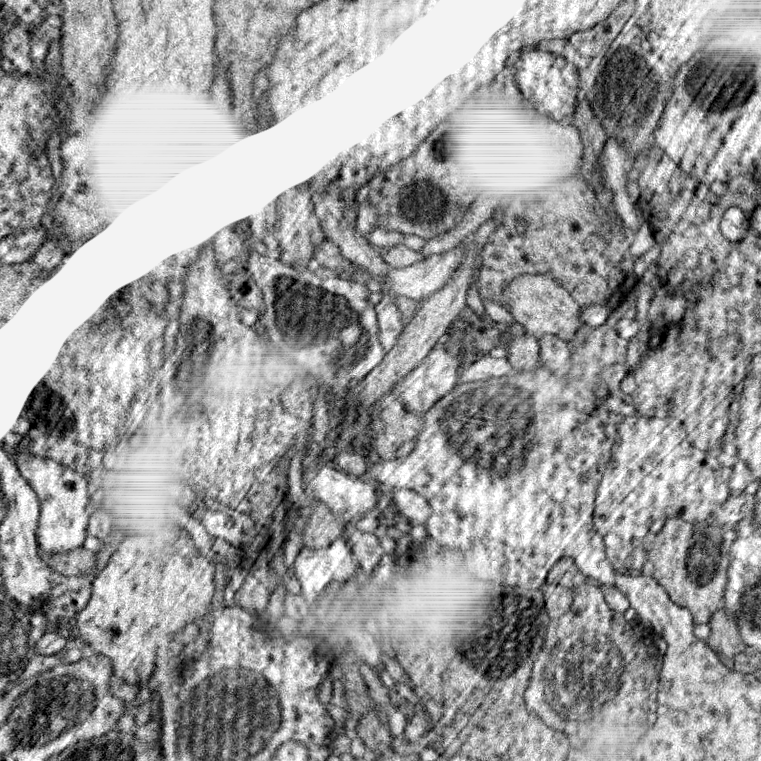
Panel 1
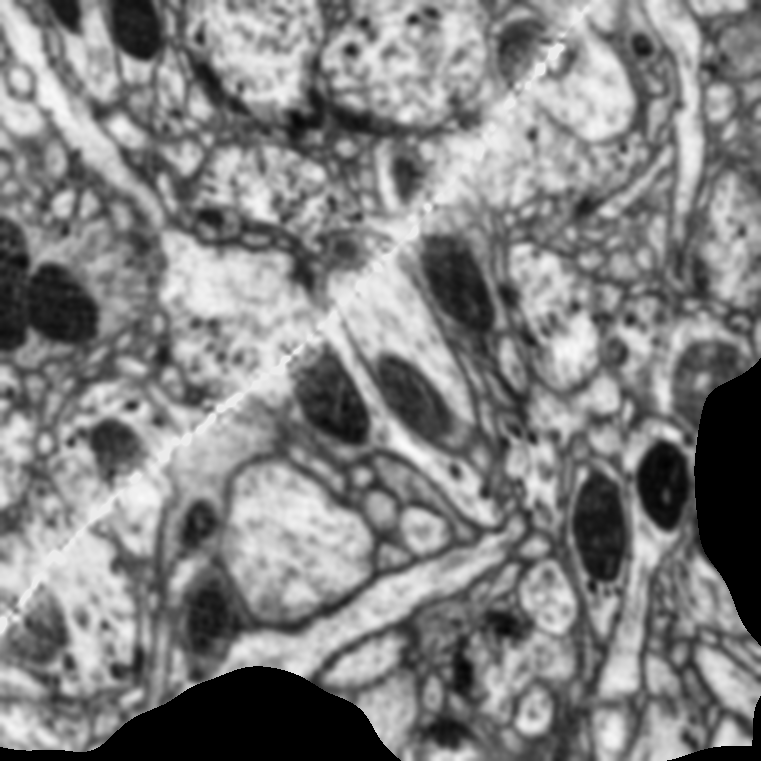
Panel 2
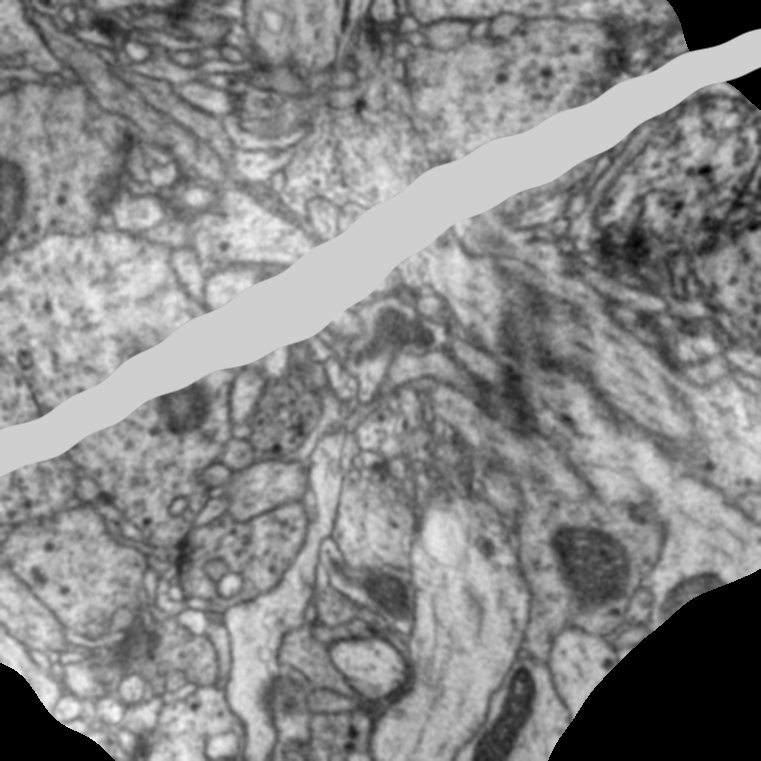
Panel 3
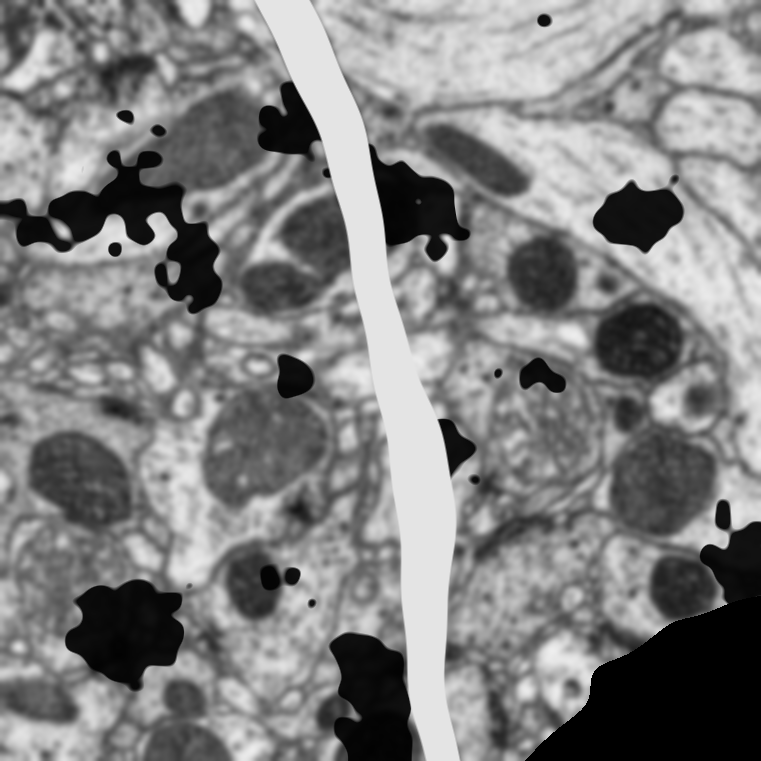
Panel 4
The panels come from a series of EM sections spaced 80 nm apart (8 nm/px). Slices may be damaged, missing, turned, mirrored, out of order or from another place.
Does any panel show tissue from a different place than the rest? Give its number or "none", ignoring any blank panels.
2

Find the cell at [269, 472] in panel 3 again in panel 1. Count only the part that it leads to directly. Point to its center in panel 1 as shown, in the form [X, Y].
[539, 303]

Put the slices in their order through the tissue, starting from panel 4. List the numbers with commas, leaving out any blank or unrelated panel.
4, 1, 3

